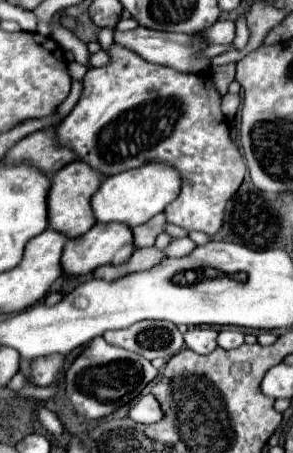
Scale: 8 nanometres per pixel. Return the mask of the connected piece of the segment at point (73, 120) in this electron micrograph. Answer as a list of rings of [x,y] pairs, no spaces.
[[[119,43],[109,47],[109,57],[111,61],[107,67],[89,69],[85,75],[83,95],[75,109],[57,125],[57,139],[69,149],[75,149],[81,161],[89,163],[103,175],[123,173],[125,169],[141,167],[151,161],[173,165],[177,171],[181,171],[183,187],[179,197],[165,209],[167,221],[187,231],[203,231],[207,235],[219,233],[223,227],[225,205],[239,189],[247,173],[239,145],[233,141],[227,117],[221,111],[223,95],[217,91],[209,75],[181,73],[165,65],[149,63]]]

